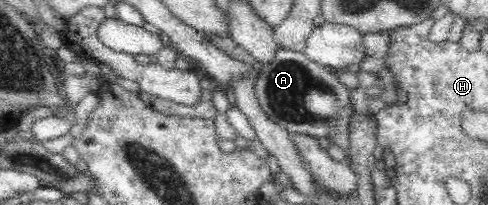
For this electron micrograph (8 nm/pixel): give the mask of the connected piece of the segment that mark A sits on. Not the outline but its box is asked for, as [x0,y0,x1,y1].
[254,48,356,149]

